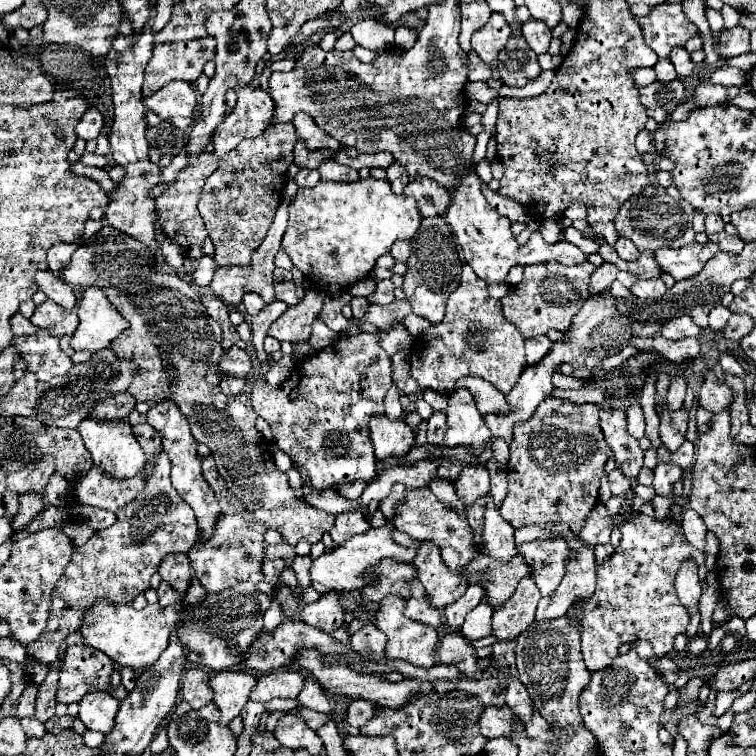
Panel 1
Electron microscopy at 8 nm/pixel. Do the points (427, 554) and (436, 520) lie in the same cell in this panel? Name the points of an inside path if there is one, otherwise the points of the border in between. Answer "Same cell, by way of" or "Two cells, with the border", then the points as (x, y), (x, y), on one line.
Two cells, with the border (421, 542), (429, 541), (434, 543), (441, 551), (441, 558), (444, 560), (445, 566), (450, 571), (461, 572)

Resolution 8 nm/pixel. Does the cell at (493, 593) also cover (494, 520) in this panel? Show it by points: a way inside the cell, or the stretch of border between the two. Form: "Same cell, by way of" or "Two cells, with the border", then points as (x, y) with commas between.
Two cells, with the border (482, 550), (492, 559), (497, 559), (497, 562), (502, 563), (511, 563), (518, 554)

